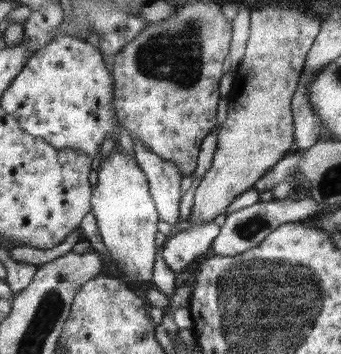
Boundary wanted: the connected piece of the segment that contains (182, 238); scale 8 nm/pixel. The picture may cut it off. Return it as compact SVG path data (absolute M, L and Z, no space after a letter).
M199 222L192 226L191 230L176 229L167 237L161 247L161 254L165 263L177 277L180 284L186 277L185 266L191 263L192 259L200 259L210 253L213 240L219 235L221 227L217 223Z

